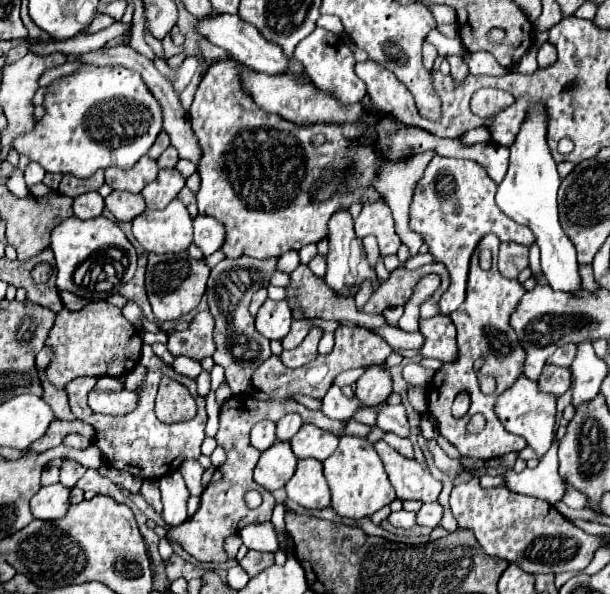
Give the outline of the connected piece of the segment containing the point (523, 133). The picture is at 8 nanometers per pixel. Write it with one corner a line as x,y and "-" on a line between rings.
534,103
526,111
520,133
510,147
510,167
504,181
498,185
496,203
510,219
530,227
532,233
536,235
536,245
540,247
540,267
546,277
546,283
554,291
578,293
582,291
582,281
578,273
576,251
570,239
566,239
566,233
562,231
558,221
556,191
560,187
560,175
556,171
556,163
546,143
546,125
548,125
546,113
548,111
542,103

